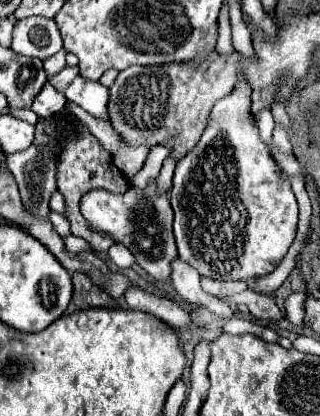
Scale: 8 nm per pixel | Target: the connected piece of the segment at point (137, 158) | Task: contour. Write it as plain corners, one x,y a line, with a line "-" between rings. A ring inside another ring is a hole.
119,135
119,149
117,153
113,153
113,163
115,167
125,175
127,183
131,183
135,179
135,175
141,171
141,167
147,161
151,147
149,145
131,145
125,141
123,135

